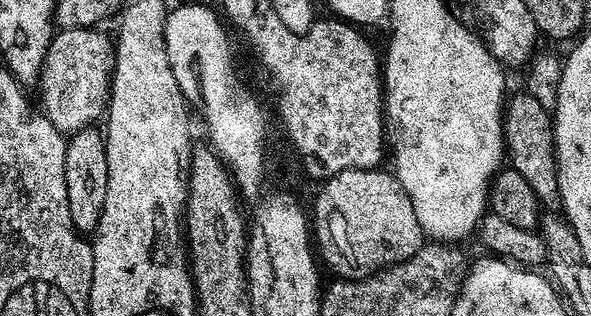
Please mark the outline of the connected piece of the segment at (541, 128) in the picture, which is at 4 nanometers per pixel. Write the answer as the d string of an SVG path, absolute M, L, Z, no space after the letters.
M521 91L516 98L509 100L506 105L506 116L504 119L504 139L506 142L506 161L507 164L514 171L518 171L518 175L522 175L522 179L526 179L526 183L530 183L530 187L536 192L536 197L540 200L541 206L547 207L549 210L556 211L560 209L560 193L556 190L556 143L552 139L552 117L550 113L543 109L542 104L538 103L538 100L527 91Z

